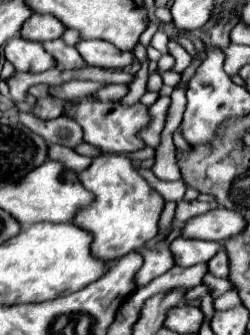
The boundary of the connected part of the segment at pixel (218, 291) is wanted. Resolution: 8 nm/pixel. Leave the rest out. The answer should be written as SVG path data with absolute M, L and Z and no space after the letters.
M206 274L203 283L209 287L209 294L215 299L221 296L223 292L228 292L228 290L234 288L234 286L230 284L230 280L226 280L226 278L216 278L216 276L212 274Z

